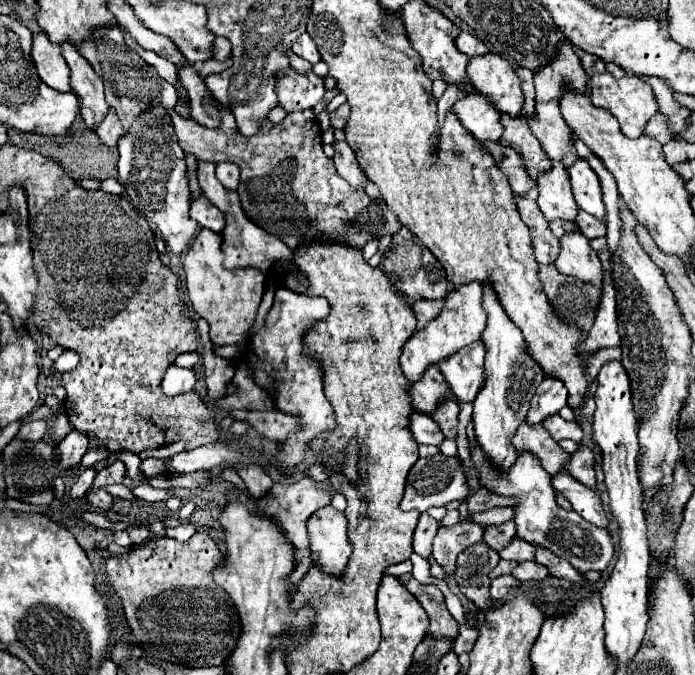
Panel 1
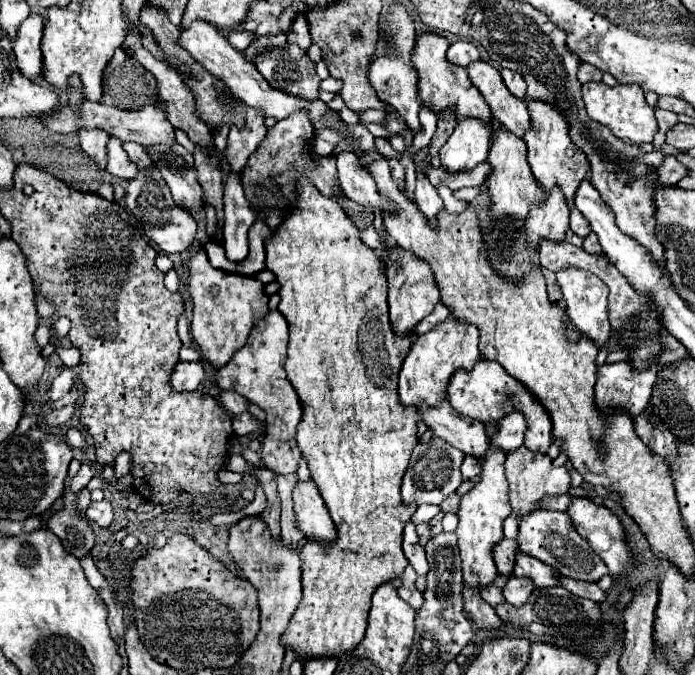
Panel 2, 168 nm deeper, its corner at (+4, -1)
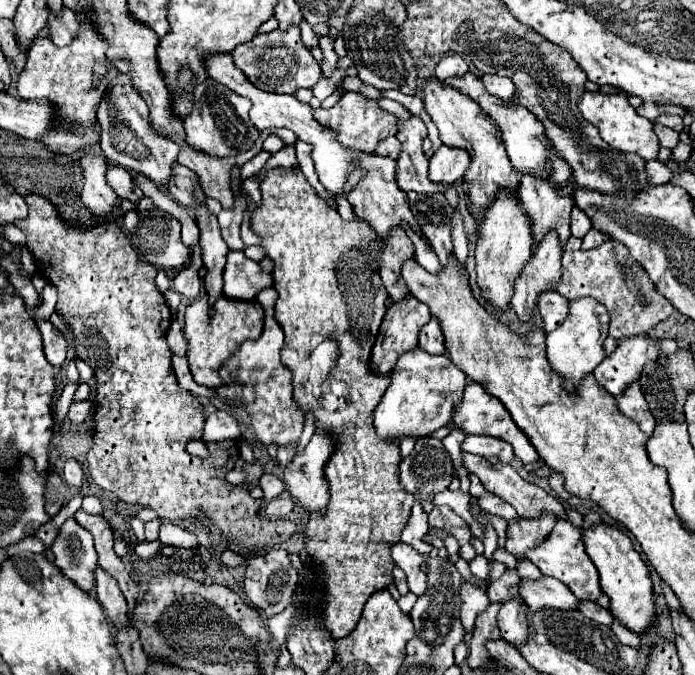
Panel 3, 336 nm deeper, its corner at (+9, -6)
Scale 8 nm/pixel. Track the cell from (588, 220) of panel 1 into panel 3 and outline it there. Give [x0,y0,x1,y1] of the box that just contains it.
[571,207,593,239]

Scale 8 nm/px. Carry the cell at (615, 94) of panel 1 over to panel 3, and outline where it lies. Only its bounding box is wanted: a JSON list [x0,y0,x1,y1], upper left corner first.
[579,91,661,161]

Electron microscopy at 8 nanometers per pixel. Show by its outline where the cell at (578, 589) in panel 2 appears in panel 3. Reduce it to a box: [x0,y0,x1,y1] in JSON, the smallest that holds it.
[579,601,613,625]

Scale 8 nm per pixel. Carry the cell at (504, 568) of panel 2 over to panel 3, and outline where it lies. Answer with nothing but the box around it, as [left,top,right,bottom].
[487,569,521,603]

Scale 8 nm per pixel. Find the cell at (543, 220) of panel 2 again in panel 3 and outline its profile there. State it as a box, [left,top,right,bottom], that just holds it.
[511,231,563,321]

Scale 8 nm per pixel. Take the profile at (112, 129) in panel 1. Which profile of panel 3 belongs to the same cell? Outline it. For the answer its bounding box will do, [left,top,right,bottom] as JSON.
[107,165,137,203]

